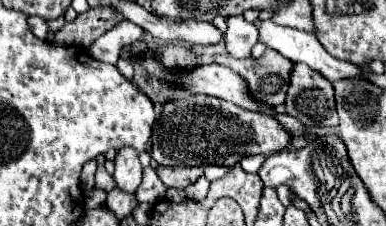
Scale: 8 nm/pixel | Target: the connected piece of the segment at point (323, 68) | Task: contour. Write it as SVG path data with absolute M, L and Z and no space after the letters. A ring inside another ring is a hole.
M273 19L261 21L259 27L259 43L267 45L269 49L275 49L289 61L301 61L309 65L311 69L325 75L329 81L345 79L345 77L363 77L361 71L353 63L345 63L341 59L333 59L321 43L317 43L317 37L307 31L299 31L293 27L283 27L275 23Z

